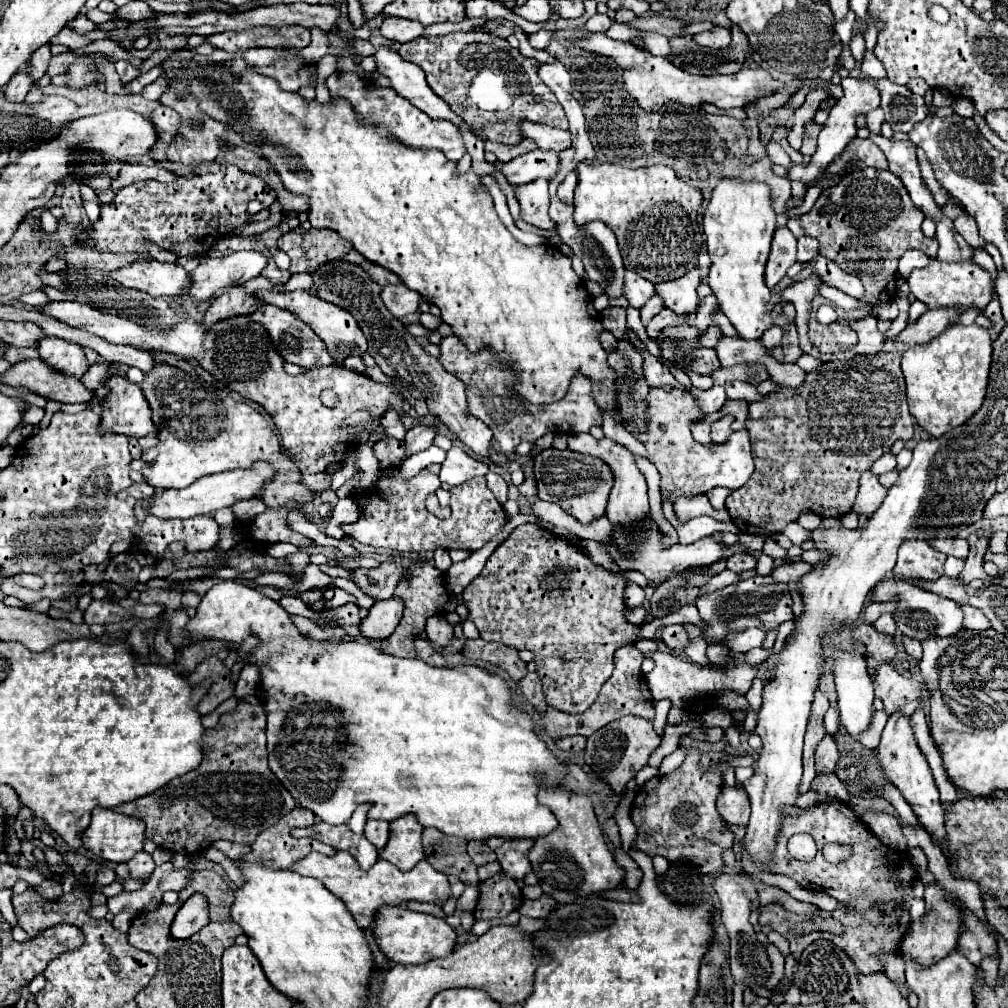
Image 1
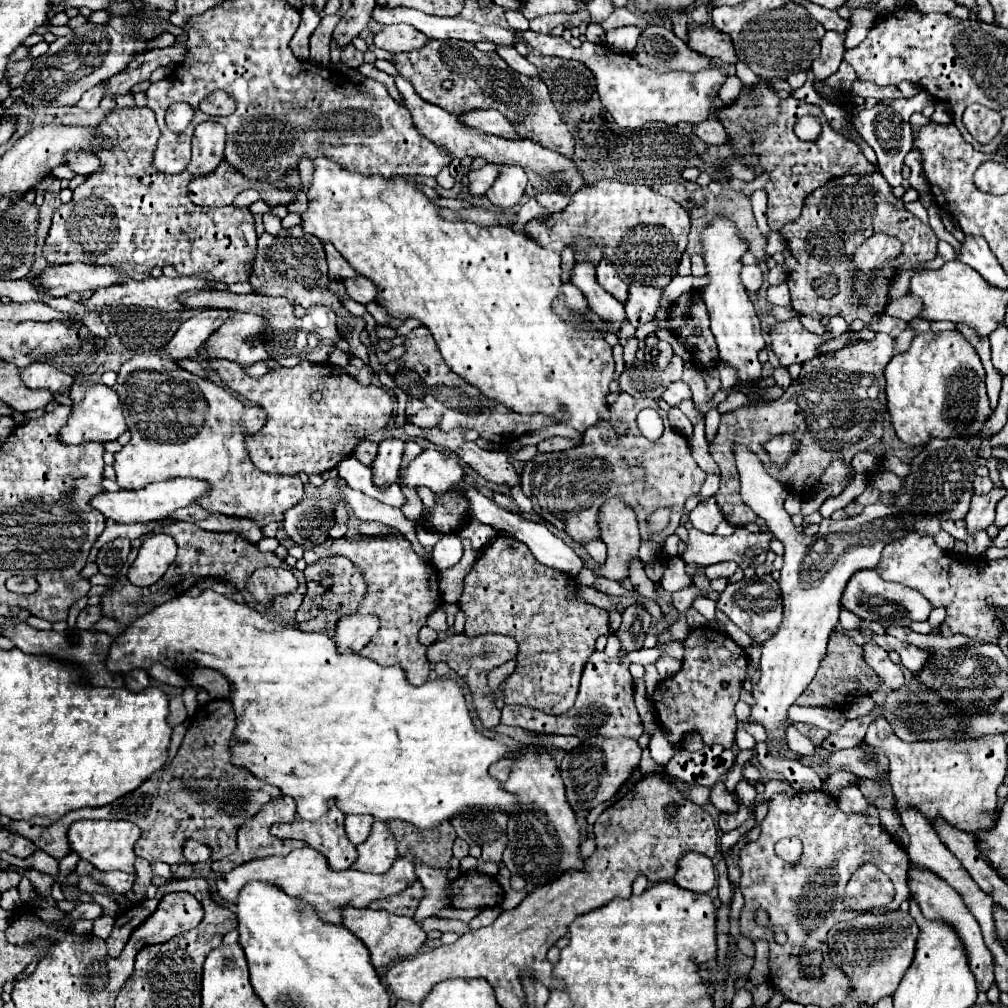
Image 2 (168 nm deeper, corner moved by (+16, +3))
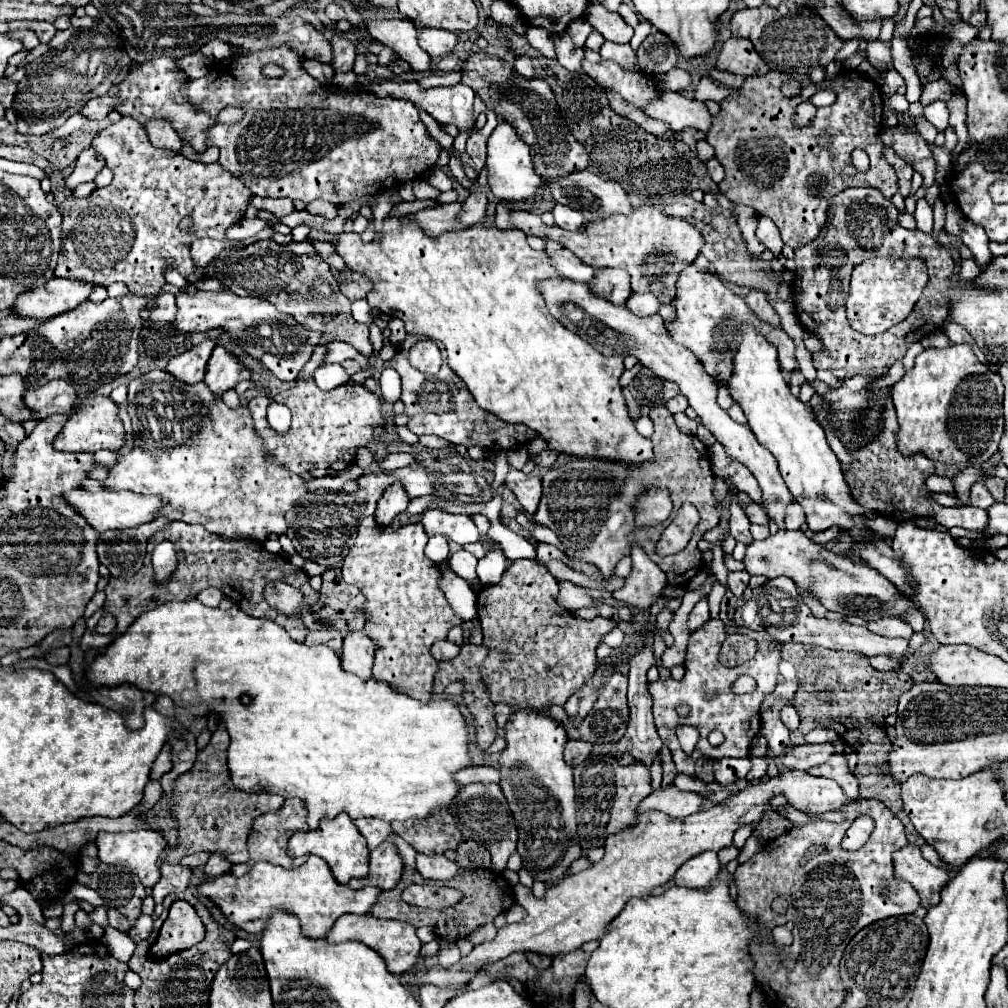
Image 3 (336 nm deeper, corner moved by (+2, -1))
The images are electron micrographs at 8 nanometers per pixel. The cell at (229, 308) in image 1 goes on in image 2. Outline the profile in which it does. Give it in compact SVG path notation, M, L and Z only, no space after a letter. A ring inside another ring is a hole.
M204 309L198 311L192 319L184 321L172 341L166 345L166 353L170 355L172 361L182 361L182 359L196 359L198 349L206 343L208 335L220 327L228 319L230 311L220 311L220 309Z

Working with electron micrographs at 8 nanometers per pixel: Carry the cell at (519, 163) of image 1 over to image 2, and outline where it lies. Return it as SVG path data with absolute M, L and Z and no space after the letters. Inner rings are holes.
M486 163L484 167L476 169L476 171L470 171L468 173L468 193L470 195L484 195L488 191L488 187L494 183L496 175L498 175L498 169L500 165L494 165L494 163Z

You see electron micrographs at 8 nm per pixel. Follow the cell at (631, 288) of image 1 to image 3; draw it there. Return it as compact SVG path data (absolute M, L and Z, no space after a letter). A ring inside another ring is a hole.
M600 269L590 281L590 287L596 295L610 299L616 305L626 305L626 299L632 295L630 275L624 269Z

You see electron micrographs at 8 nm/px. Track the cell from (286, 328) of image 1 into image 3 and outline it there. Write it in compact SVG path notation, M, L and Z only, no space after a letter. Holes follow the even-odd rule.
M218 345L208 361L204 383L210 387L214 395L222 395L224 391L234 389L236 383L250 377L252 369L242 365L242 361L234 353L230 353L226 345Z

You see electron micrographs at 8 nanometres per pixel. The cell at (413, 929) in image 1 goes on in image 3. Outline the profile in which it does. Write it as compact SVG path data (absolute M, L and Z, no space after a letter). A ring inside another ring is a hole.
M346 913L342 915L334 927L330 929L330 933L326 935L326 939L330 939L330 943L342 943L348 939L354 941L362 941L364 945L372 947L376 953L382 955L382 959L386 961L386 967L390 973L404 973L410 971L416 963L416 959L420 957L420 939L416 935L416 929L410 923L404 921L396 921L396 919L378 919L372 915L354 915L354 913Z

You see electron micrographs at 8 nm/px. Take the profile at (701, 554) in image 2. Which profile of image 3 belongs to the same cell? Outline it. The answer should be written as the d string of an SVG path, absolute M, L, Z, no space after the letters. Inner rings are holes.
M800 529L778 531L764 541L750 543L742 563L750 575L764 575L768 579L780 575L790 577L804 591L814 591L814 595L824 603L824 607L842 615L858 615L866 621L876 621L884 617L902 617L904 613L918 609L914 599L902 595L882 573L874 571L868 565L858 565L848 557L838 557L820 549Z

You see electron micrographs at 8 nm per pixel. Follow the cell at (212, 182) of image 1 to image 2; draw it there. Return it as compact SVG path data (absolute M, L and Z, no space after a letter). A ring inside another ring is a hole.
M134 107L134 109L114 109L110 115L96 125L96 141L104 139L110 147L100 149L96 157L100 159L100 171L88 175L88 179L74 189L70 203L62 203L52 217L52 227L44 243L44 257L50 265L68 265L68 263L86 263L86 265L112 265L124 271L136 281L150 277L154 267L172 265L178 275L202 275L204 279L218 279L222 283L248 281L250 269L256 255L256 231L254 217L248 209L226 207L196 207L188 199L188 183L194 177L212 173L224 159L224 127L220 123L208 121L196 127L194 131L194 151L192 161L178 175L166 175L153 166L154 147L158 143L160 129L152 115L152 109Z

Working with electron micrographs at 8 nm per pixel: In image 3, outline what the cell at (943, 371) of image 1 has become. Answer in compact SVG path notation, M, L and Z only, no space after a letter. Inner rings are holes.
M948 345L944 349L928 347L918 357L912 369L904 373L904 377L892 385L892 401L898 415L898 447L904 455L924 453L928 459L942 463L958 463L972 465L986 461L1000 443L1004 433L1002 419L1002 381L996 373L992 373L986 365L978 361L972 345Z

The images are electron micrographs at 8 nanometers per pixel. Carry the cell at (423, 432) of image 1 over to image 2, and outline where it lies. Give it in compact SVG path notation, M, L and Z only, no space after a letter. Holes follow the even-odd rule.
M386 439L380 443L378 455L372 463L372 479L378 489L386 489L392 483L398 483L402 453L404 453L404 441Z

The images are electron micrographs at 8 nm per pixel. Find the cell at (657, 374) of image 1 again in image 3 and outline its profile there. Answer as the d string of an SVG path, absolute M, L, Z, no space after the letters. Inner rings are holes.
M562 249L560 253L552 255L554 265L558 267L558 271L574 281L588 281L590 277L594 277L598 273L596 267L590 267L588 263L582 263L578 257L574 257L570 251Z

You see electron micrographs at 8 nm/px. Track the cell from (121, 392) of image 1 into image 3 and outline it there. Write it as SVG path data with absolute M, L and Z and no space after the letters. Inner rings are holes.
M104 395L82 399L76 411L66 421L64 429L54 439L54 447L58 451L72 451L72 453L74 451L100 451L100 449L118 451L126 443L126 433L122 427L122 419L118 417L118 409L120 407L110 397L104 397Z

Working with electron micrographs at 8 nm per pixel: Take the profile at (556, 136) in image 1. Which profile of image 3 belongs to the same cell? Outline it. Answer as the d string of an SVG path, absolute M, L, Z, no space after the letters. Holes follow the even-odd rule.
M390 79L390 81L384 81L384 83L376 83L372 87L368 87L368 91L380 95L380 97L386 97L386 95L392 95L392 97L398 97L398 99L408 99L412 101L416 107L424 109L426 113L430 113L438 123L444 123L444 125L454 125L458 127L460 131L472 131L476 127L476 115L474 115L474 99L476 99L476 93L474 89L466 87L466 85L454 85L454 87L434 87L434 89L422 89L416 81L406 81L406 79Z

